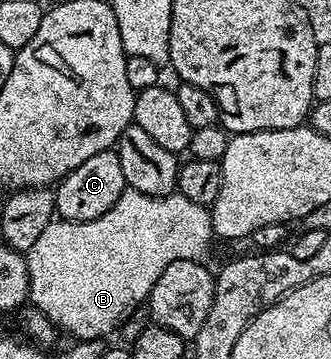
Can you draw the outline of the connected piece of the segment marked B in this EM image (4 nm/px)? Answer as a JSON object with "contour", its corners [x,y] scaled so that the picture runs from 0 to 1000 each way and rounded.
{"contour":[[[387,526],[366,538],[366,549],[353,549],[329,593],[305,593],[305,604],[281,616],[157,616],[136,649],[112,660],[100,694],[76,710],[88,749],[91,841],[103,864],[133,875],[181,925],[205,922],[218,947],[326,939],[323,933],[341,930],[429,844],[435,852],[453,836],[462,794],[474,794],[474,772],[498,760],[498,738],[544,721],[541,666],[622,677],[634,688],[644,677],[634,585],[538,538],[462,549]]]}

